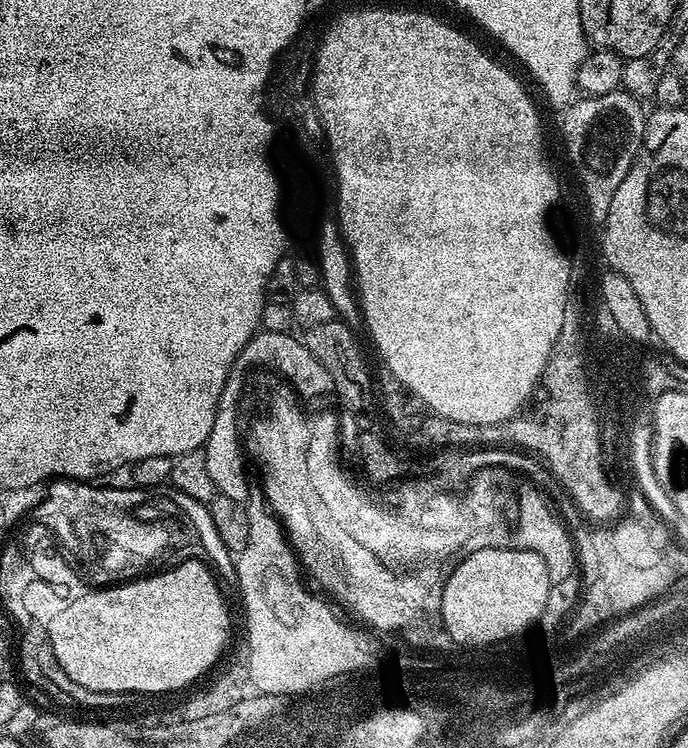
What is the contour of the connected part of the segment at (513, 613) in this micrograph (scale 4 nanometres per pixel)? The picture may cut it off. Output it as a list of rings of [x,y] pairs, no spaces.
[[[493,546],[490,550],[478,550],[466,557],[450,574],[442,590],[439,619],[444,620],[444,628],[457,646],[485,646],[513,637],[523,637],[529,631],[528,627],[531,624],[533,627],[539,621],[551,585],[546,562],[528,549]]]

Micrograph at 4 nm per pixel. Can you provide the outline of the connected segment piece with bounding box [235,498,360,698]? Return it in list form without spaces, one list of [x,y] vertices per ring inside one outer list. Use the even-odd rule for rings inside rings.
[[[255,498],[247,501],[248,517],[250,518],[250,538],[246,538],[246,546],[235,557],[236,560],[236,580],[240,583],[240,596],[244,599],[244,607],[242,608],[243,619],[252,616],[252,676],[256,676],[256,684],[260,684],[260,688],[268,688],[267,693],[270,698],[277,696],[299,697],[301,692],[310,692],[311,687],[317,681],[324,680],[324,677],[332,676],[333,673],[342,672],[344,669],[352,669],[352,665],[360,664],[360,648],[357,645],[357,639],[346,630],[348,624],[344,620],[340,621],[318,597],[312,592],[304,589],[304,584],[300,581],[301,565],[298,563],[297,553],[291,544],[288,543],[287,535],[277,517],[270,511],[267,503],[263,499]]]

